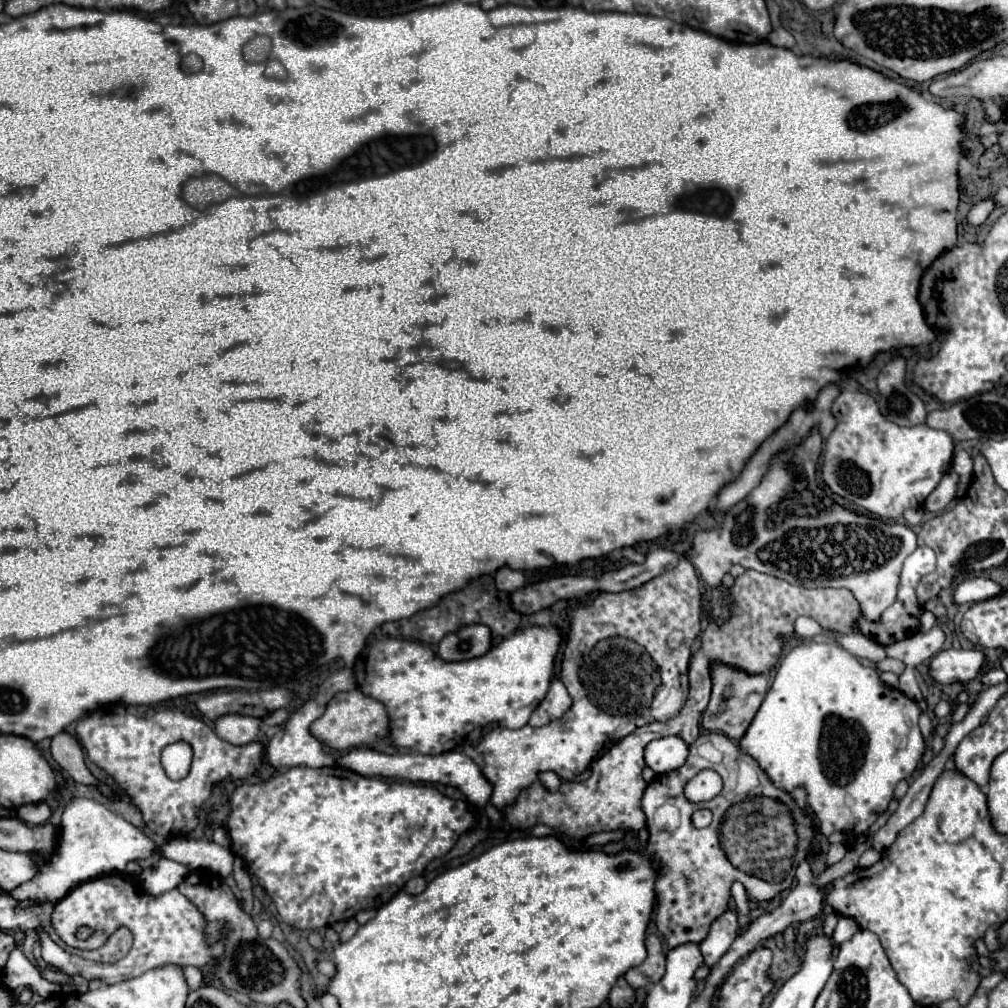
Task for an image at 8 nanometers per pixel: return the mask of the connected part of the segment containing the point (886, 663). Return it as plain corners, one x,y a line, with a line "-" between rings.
890,657
878,661
876,667
878,667
878,671
892,671
892,673
896,673
896,675
900,675
900,673
904,671
904,663
898,661
898,659
890,659

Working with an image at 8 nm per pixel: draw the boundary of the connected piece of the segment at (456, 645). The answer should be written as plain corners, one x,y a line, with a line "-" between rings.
466,625
446,635
438,645
438,657
444,661
464,661
484,655
492,647
492,633
486,625

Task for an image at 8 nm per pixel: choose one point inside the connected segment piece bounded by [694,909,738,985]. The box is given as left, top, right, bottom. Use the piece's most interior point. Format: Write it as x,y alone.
723,930

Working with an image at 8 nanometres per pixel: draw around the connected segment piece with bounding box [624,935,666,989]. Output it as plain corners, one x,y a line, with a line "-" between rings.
648,935
646,937
646,949
648,949
648,957
644,959
644,963
628,969
626,975
624,975
626,981
630,983
630,987
634,987
634,989
648,987
648,985
660,981
662,975
664,975
666,959
664,959
660,939
656,935

